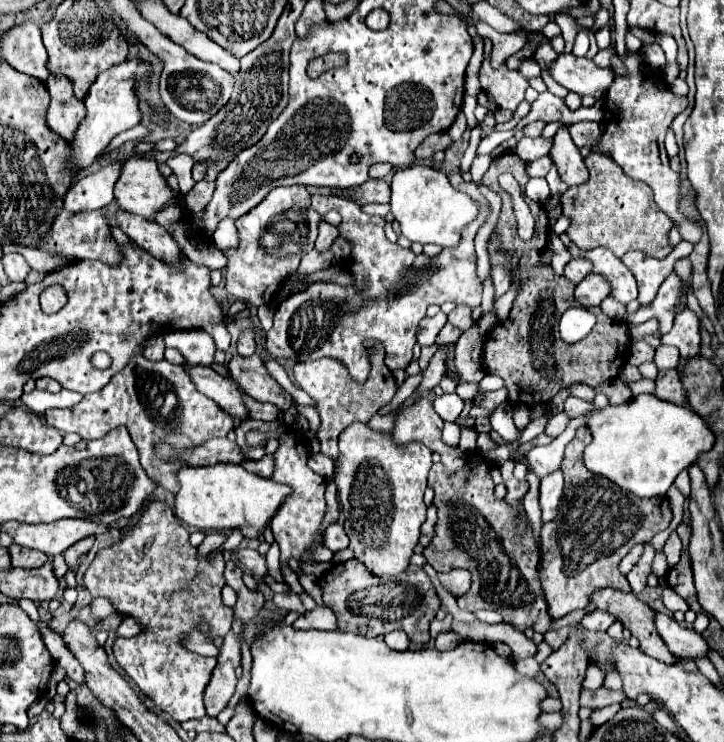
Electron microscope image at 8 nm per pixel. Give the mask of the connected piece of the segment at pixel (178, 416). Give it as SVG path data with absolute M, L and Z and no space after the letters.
M144 356L130 360L124 372L112 376L102 390L86 394L74 408L50 408L44 412L44 418L60 432L74 432L84 440L102 438L112 428L126 426L138 446L140 462L146 474L172 494L176 494L178 468L186 468L188 464L184 464L184 460L154 458L154 446L164 440L166 444L176 444L176 448L196 448L210 438L226 436L234 428L232 416L222 412L214 400L208 400L208 396L198 392L182 366L174 366L170 362L150 362Z

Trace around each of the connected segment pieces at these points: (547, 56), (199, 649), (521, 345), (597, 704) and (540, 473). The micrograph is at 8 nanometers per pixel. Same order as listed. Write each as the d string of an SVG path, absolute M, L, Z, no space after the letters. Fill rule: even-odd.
M534 34L534 36L528 38L528 42L530 42L530 44L540 44L538 50L536 50L536 54L534 54L534 56L538 56L536 60L540 62L540 68L548 68L548 64L550 64L552 60L556 60L556 52L552 50L550 40L548 40L546 36L542 36L542 34Z
M200 631L186 636L182 644L184 644L186 650L197 654L204 654L204 656L216 656L218 654L218 648L212 642L208 642Z
M504 154L496 160L492 160L488 172L484 174L482 182L496 190L502 196L502 214L496 226L496 234L498 234L498 242L490 240L488 250L490 250L490 264L504 264L514 280L522 282L522 290L518 294L518 298L514 300L512 312L510 316L496 324L486 340L484 340L484 354L482 354L482 368L486 374L496 374L504 380L504 386L508 388L508 404L510 406L536 406L536 404L548 404L558 390L582 382L588 386L598 386L610 378L616 378L620 368L624 366L626 358L628 358L628 348L630 348L630 332L626 322L620 324L618 320L608 318L606 322L596 322L596 332L590 332L584 340L576 342L576 344L566 344L560 338L558 332L558 322L560 316L564 314L564 310L576 306L574 300L574 284L570 280L566 280L564 276L556 276L550 268L542 268L538 266L540 260L540 252L546 248L548 244L548 226L542 218L538 218L536 224L536 232L532 236L532 240L524 242L518 238L516 234L516 218L512 212L512 198L508 192L504 192L498 186L498 176L502 172L510 172L520 184L528 182L528 174L526 174L526 164L524 160L518 158L518 154ZM496 248L502 248L500 252L496 252Z
M602 686L598 690L586 690L586 688L582 688L582 692L580 692L580 704L588 706L592 710L608 706L608 704L614 704L614 702L616 704L630 704L628 696L622 690L606 690Z
M578 417L571 419L566 430L564 430L564 434L560 434L552 442L552 446L544 446L542 452L528 452L526 460L528 460L530 472L534 472L538 478L544 478L550 472L556 472L560 468L566 444L574 438L575 432L580 426L586 426L586 418Z

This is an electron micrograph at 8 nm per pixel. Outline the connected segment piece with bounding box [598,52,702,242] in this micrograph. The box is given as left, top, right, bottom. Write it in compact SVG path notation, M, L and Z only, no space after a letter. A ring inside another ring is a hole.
M630 52L626 58L622 58L622 62L628 68L628 76L616 76L612 86L608 88L606 118L602 120L606 126L606 134L598 150L612 152L612 158L624 170L624 174L648 184L654 192L654 202L680 228L682 238L688 242L698 242L702 238L702 228L694 220L686 220L686 216L678 210L680 176L678 172L670 170L668 154L664 150L666 130L670 122L688 106L688 98L674 96L670 88L662 80L658 80L658 72L652 72L652 68L644 66L636 54ZM656 84L662 84L662 88Z

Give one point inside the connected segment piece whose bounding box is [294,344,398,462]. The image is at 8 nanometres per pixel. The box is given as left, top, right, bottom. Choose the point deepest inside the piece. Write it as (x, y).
(341, 401)

